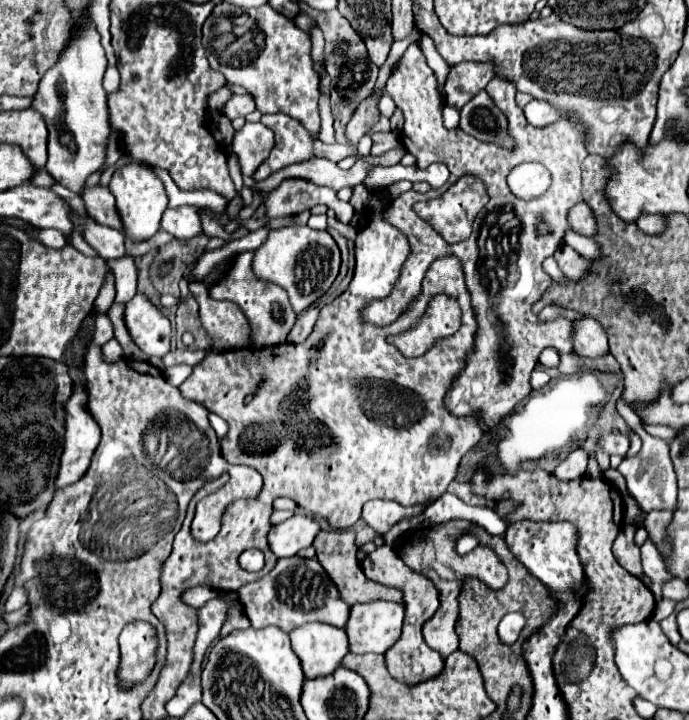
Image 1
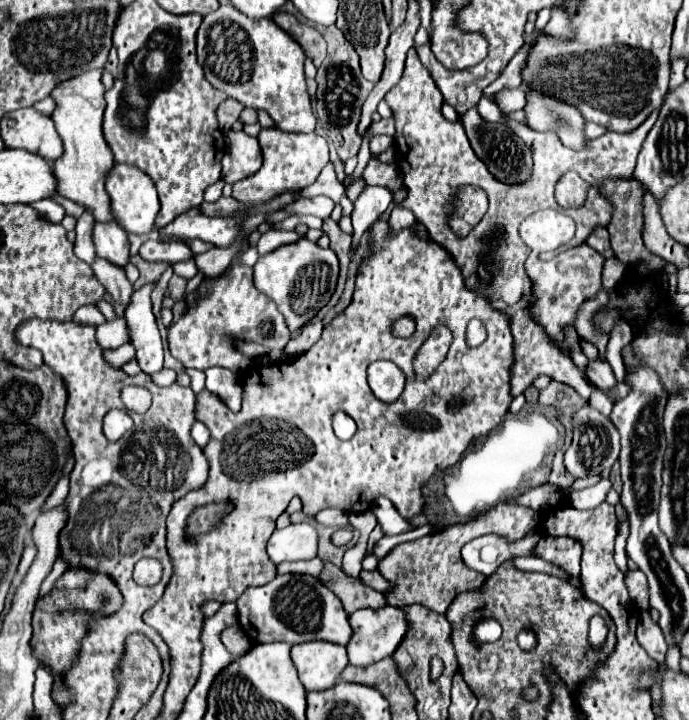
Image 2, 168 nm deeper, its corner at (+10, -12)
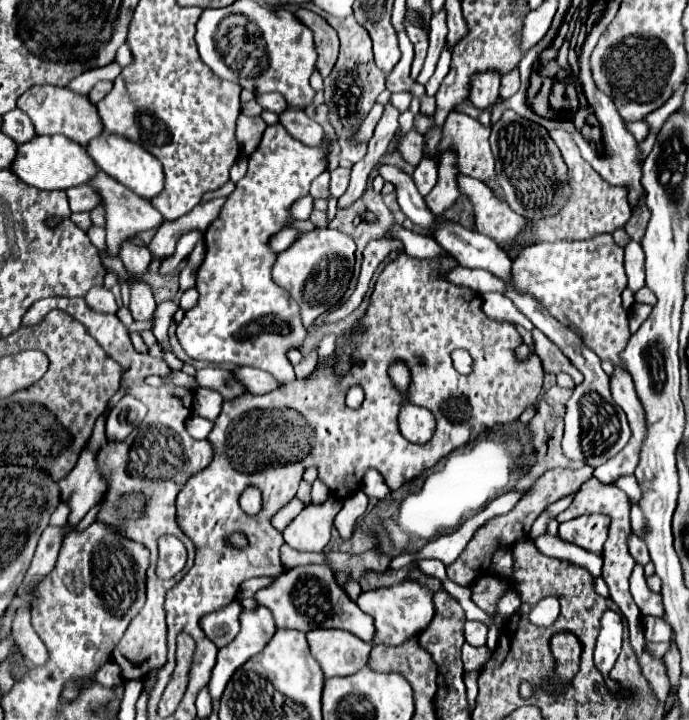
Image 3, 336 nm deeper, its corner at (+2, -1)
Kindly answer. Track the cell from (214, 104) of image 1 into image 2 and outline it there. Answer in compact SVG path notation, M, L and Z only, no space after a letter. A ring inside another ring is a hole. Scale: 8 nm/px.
M228 98L228 100L218 108L218 120L220 120L222 130L230 130L232 124L238 120L238 116L240 116L242 110L244 110L244 106L242 106L238 100Z

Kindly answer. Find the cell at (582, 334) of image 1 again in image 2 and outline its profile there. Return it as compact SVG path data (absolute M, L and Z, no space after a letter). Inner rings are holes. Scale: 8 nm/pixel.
M602 360L588 364L588 378L602 392L612 392L614 386L618 384L616 378L614 378L614 372L610 368L610 364L608 362L602 362Z

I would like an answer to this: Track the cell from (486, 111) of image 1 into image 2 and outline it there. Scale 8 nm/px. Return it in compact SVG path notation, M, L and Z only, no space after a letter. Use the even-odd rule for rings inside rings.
M472 108L470 112L466 112L462 116L462 126L466 130L466 136L472 144L472 150L476 152L476 156L490 168L490 174L508 184L508 186L514 186L514 184L522 184L522 182L528 182L530 180L530 174L532 174L532 150L506 126L506 124L490 124L490 122L484 122L476 108Z

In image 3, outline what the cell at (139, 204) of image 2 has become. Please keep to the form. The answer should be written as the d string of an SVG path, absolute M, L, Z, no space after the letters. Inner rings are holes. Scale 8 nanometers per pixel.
M100 135L94 137L86 151L90 153L90 157L94 159L94 163L108 173L110 177L114 177L116 181L120 181L122 185L126 185L130 191L138 193L144 199L154 199L158 193L162 193L162 185L164 185L164 173L162 173L162 165L160 161L150 155L146 149L142 149L140 145L120 137L120 135Z

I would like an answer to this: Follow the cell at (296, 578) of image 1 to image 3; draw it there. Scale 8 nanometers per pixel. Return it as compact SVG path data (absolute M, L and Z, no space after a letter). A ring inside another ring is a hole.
M304 565L286 569L274 583L256 591L254 599L258 605L272 611L278 629L298 629L298 631L312 631L312 629L342 629L348 631L362 641L372 641L374 637L374 623L372 617L366 615L338 585L334 573L324 565Z

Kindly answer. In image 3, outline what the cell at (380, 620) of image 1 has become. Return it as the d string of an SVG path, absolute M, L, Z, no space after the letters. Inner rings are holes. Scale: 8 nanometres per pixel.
M402 581L390 589L374 589L374 591L364 591L358 597L358 607L372 615L374 619L374 641L372 645L400 645L410 637L416 637L426 625L430 623L434 615L434 605L432 605L432 591L420 587L418 583Z

